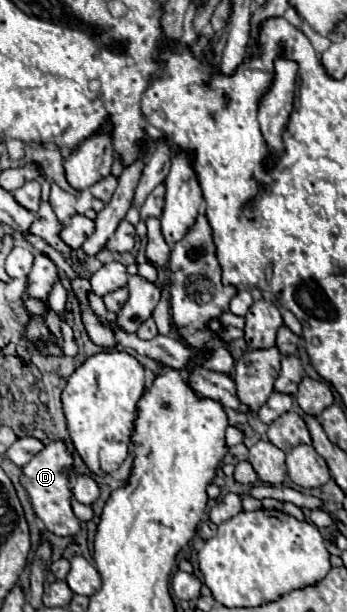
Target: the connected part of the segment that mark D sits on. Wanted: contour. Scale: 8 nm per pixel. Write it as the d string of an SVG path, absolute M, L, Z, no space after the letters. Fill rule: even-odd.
M56 440L48 444L42 454L36 454L24 468L20 476L20 484L26 490L36 516L44 522L46 530L56 534L56 536L76 536L80 532L80 522L72 512L72 492L68 488L68 478L70 478L70 466L72 466L72 456L66 450L64 442Z

